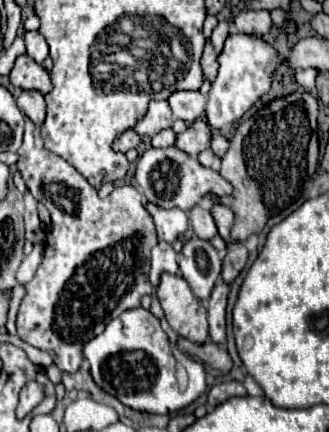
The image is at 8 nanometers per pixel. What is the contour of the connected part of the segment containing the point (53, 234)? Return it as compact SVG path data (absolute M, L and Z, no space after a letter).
M28 118L24 130L24 144L18 150L16 166L22 172L28 190L38 202L48 208L52 218L44 242L42 264L34 280L26 284L26 296L20 302L16 320L18 336L30 346L48 352L60 370L76 372L84 360L84 344L104 332L110 320L118 318L126 310L138 308L142 296L152 292L152 284L148 280L150 250L158 244L154 220L144 206L144 196L132 184L118 186L106 198L100 198L96 188L92 188L74 166L44 148L38 126L28 122Z

